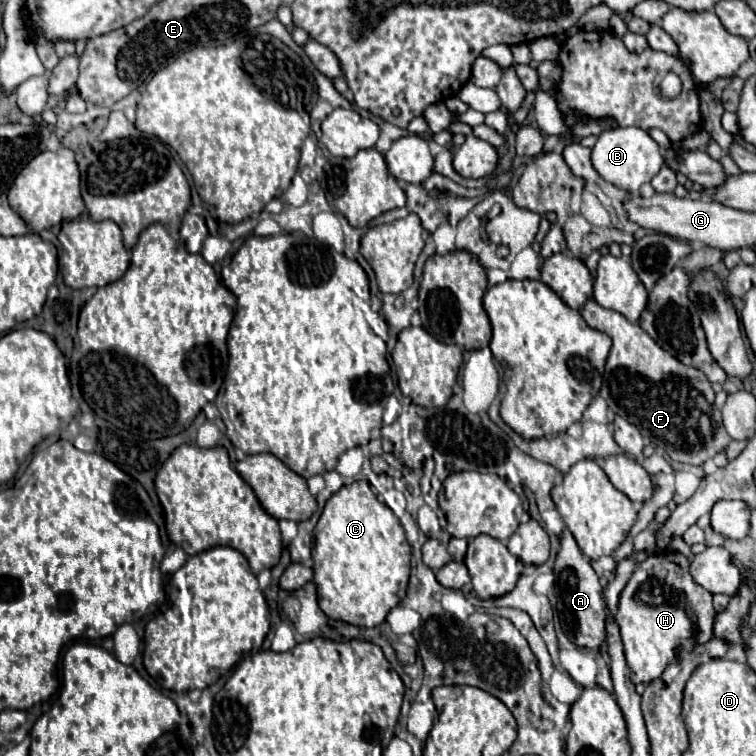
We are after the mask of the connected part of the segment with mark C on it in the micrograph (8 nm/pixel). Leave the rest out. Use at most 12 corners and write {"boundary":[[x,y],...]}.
{"boundary":[[366,480],[314,528],[328,618],[374,628],[402,602],[410,544]]}

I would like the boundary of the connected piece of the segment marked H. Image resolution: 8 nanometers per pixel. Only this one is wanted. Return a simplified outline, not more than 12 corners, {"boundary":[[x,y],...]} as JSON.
{"boundary":[[684,554],[642,560],[614,616],[632,682],[712,638]]}

